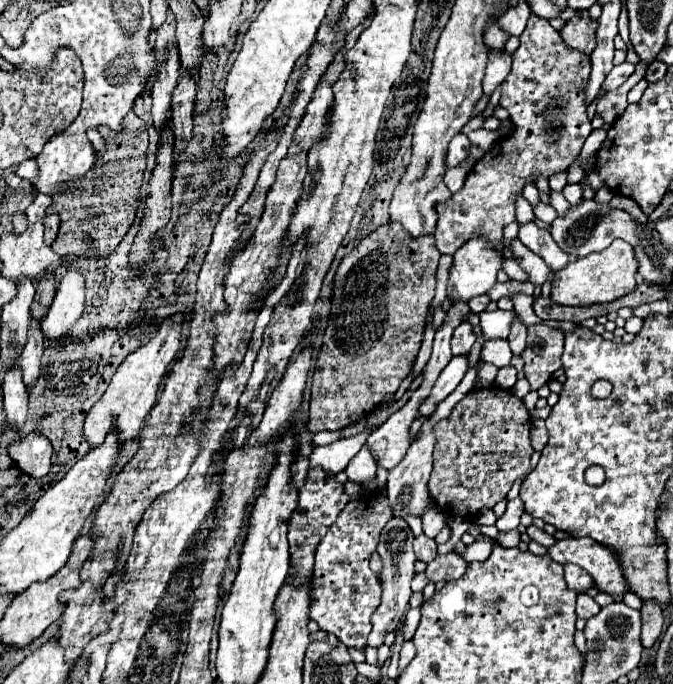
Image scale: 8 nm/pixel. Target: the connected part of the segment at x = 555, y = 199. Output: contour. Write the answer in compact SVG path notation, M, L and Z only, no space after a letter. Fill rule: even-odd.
M550 191L550 205L558 211L558 215L566 213L568 207L570 207L570 203L564 199L564 195L562 193L556 193L556 191Z

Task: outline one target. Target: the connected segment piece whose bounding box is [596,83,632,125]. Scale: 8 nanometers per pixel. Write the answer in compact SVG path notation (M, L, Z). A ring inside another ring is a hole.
M624 83L622 87L604 93L604 95L600 97L600 103L596 103L596 113L604 119L606 125L612 125L612 123L624 113L624 109L628 107L626 95L628 95L630 89L632 89L632 87L626 87L626 83Z

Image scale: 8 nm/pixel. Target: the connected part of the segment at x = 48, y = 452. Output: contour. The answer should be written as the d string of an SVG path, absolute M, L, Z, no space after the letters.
M38 431L12 441L8 445L8 453L14 459L16 467L30 477L44 477L52 467L52 445Z

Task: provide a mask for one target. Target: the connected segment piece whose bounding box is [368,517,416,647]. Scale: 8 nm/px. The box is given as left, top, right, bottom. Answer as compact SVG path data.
M394 517L386 523L386 529L382 529L382 537L380 537L380 543L378 543L378 553L384 561L384 571L382 571L382 577L380 577L380 583L382 583L382 603L380 607L376 609L374 617L372 617L372 633L368 637L368 645L370 647L380 647L384 643L384 637L392 631L398 629L398 625L402 623L402 617L406 615L408 611L408 599L412 595L410 591L410 581L414 579L414 561L416 561L416 555L414 555L414 549L412 549L412 541L414 541L414 535L410 533L406 521L402 517Z

